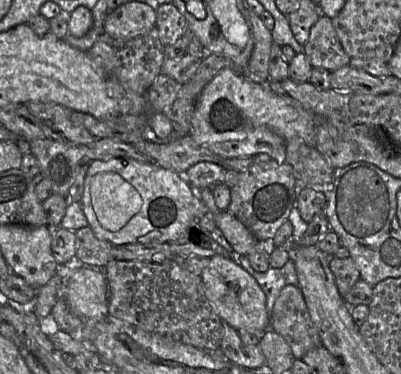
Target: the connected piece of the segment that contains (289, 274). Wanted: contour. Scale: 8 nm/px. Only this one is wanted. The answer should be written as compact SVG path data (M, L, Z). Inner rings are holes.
M236 252L229 254L231 255L231 259L253 276L260 285L266 295L266 308L269 317L271 317L275 300L281 290L286 285L299 287L296 268L292 259L289 259L287 263L279 269L269 268L265 272L257 272L252 268L247 255L240 255Z

